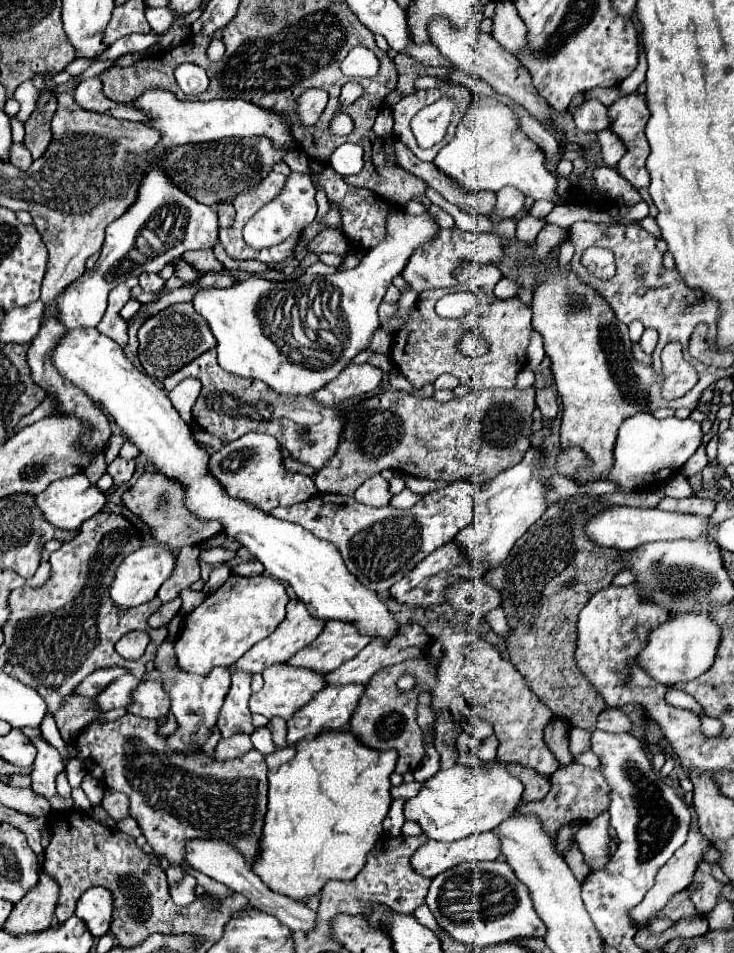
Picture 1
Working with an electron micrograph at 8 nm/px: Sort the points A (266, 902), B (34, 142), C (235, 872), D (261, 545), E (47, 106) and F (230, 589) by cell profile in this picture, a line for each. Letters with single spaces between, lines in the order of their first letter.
A C
B E
D
F

